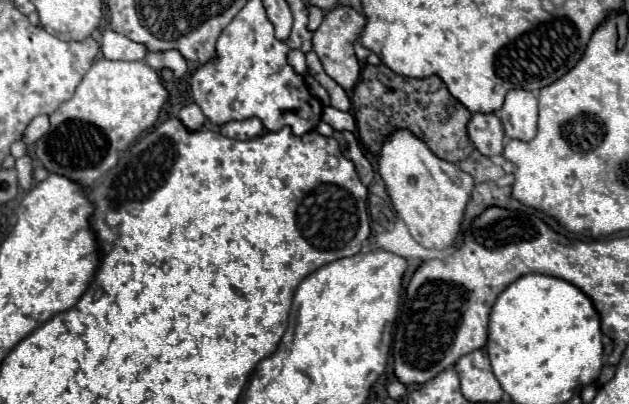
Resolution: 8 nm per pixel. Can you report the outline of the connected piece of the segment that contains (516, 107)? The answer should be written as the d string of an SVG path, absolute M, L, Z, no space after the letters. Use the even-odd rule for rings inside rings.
M512 89L506 95L502 109L496 111L504 133L510 139L532 141L538 131L538 99L524 89Z

